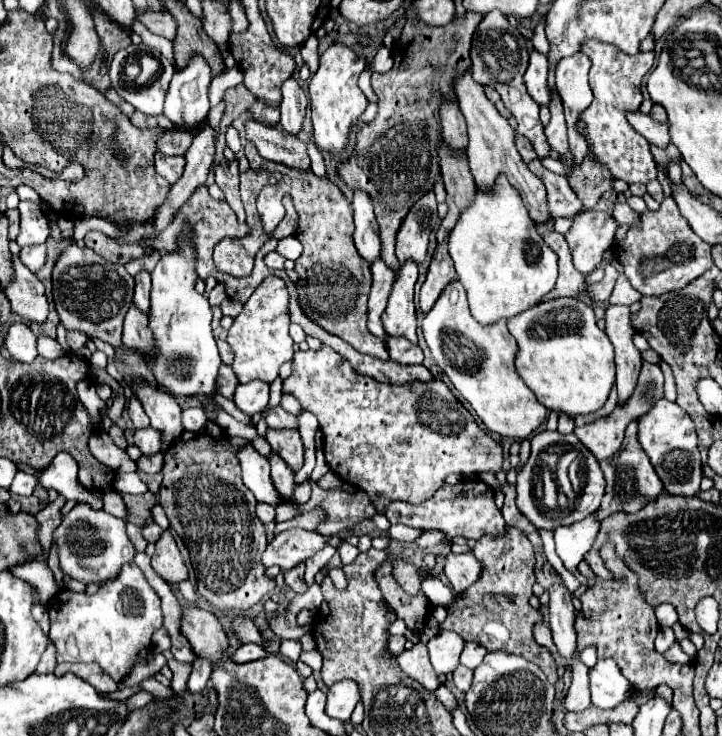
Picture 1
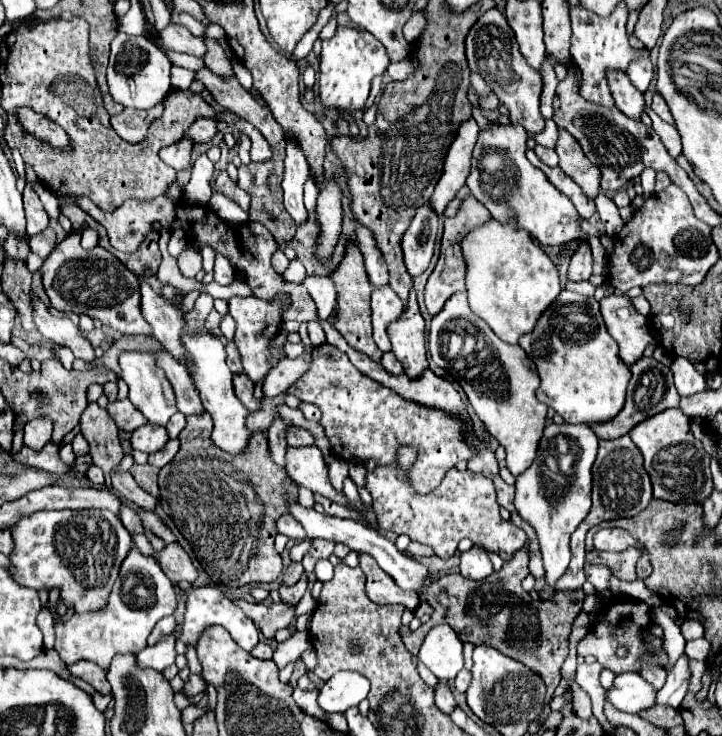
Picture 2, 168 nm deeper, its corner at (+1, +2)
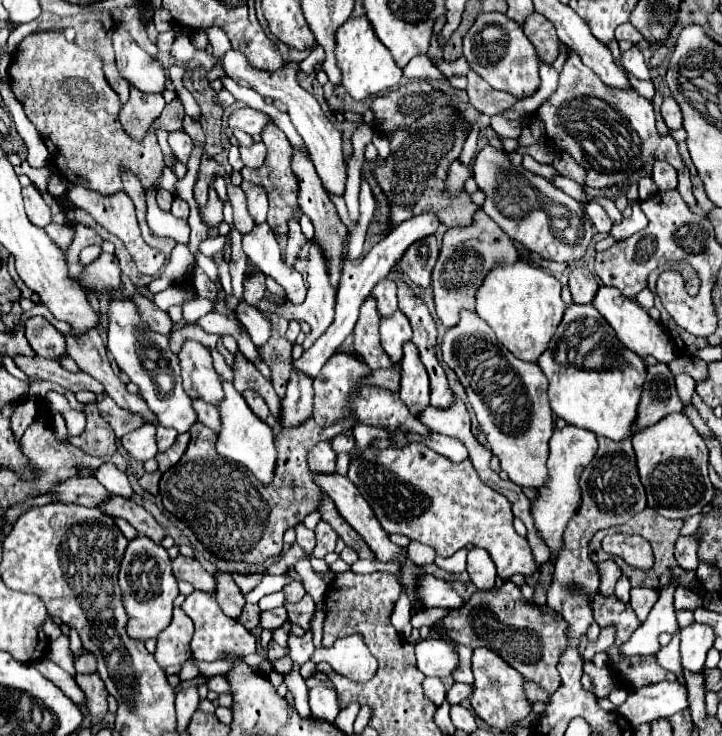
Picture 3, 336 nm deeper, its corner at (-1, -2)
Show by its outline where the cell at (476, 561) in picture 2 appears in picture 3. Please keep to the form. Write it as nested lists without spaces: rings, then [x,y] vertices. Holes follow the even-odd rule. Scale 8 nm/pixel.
[[[471,549],[467,555],[467,573],[471,583],[477,589],[491,589],[495,587],[495,579],[497,579],[497,571],[495,571],[495,563],[491,561],[491,557],[487,555],[487,551],[483,549]]]

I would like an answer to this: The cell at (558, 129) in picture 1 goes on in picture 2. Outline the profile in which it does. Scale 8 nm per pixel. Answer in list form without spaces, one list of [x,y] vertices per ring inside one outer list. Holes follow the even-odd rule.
[[[559,131],[559,141],[555,147],[559,155],[559,167],[585,191],[587,197],[599,195],[599,171],[589,163],[579,143],[567,131]]]

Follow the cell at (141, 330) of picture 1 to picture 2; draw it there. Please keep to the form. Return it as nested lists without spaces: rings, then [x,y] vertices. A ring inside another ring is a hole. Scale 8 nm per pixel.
[[[165,349],[157,353],[157,363],[161,363],[161,369],[165,369],[165,375],[175,389],[177,409],[183,415],[193,415],[193,413],[205,411],[201,397],[199,397],[199,391],[195,389],[193,379],[189,375],[189,371],[185,369],[185,365],[179,365]]]

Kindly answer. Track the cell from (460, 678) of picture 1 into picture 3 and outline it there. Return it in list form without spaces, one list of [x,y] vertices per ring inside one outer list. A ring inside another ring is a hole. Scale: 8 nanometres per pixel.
[[[455,683],[449,691],[447,691],[447,701],[453,705],[453,703],[461,703],[463,699],[467,699],[471,695],[473,687],[467,685],[467,683]]]

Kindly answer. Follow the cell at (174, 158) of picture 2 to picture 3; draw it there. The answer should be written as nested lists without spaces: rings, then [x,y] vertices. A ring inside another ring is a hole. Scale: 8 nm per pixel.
[[[173,131],[167,141],[169,141],[169,147],[171,147],[175,159],[181,163],[187,163],[189,155],[191,155],[191,147],[193,147],[191,137],[185,131]]]

